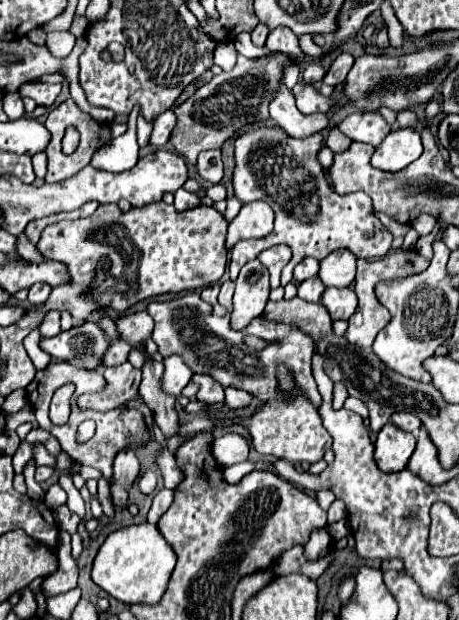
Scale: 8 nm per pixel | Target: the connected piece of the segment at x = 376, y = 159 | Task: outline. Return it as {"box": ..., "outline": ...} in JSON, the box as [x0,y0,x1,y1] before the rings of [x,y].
{"box":[371,129,421,171],"outline":[[[417,129],[391,131],[375,149],[371,165],[381,171],[401,171],[421,155],[421,135]]]}

